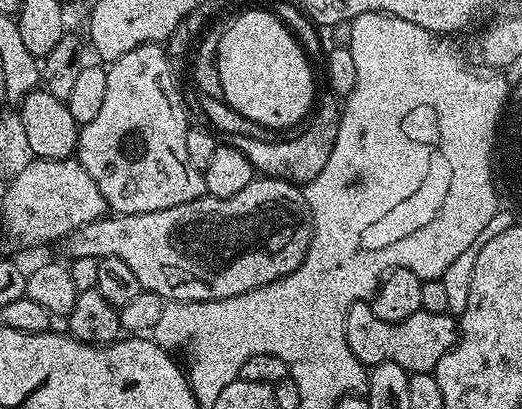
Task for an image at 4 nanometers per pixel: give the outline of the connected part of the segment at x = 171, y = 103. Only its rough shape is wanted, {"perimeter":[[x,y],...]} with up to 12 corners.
{"perimeter":[[160,44],[107,65],[75,159],[121,216],[205,195]]}

